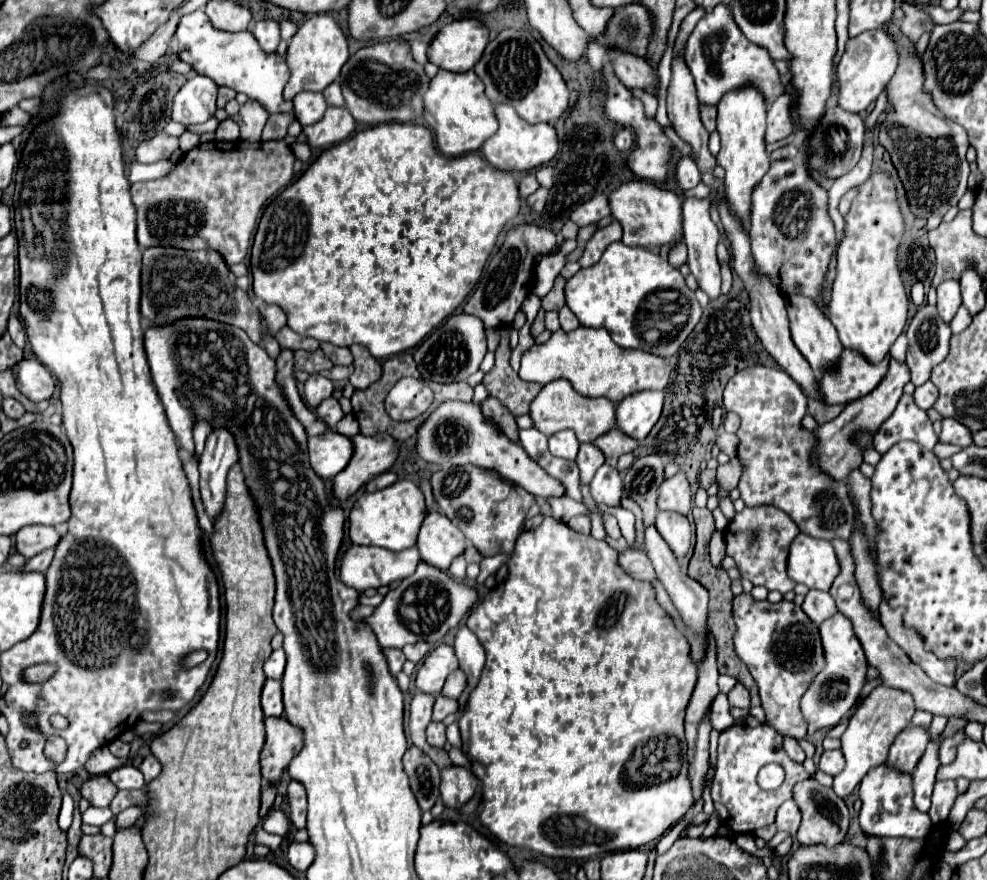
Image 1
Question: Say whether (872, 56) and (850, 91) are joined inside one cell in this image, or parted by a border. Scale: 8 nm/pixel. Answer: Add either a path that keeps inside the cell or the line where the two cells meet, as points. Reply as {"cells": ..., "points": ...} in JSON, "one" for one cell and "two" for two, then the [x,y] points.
{"cells":"one","points":[[862,77]]}

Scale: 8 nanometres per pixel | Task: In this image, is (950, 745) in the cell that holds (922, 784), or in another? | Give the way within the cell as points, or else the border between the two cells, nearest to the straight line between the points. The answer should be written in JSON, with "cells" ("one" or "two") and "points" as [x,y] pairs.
{"cells":"two","points":[[941,766],[938,757],[938,751],[942,741]]}

